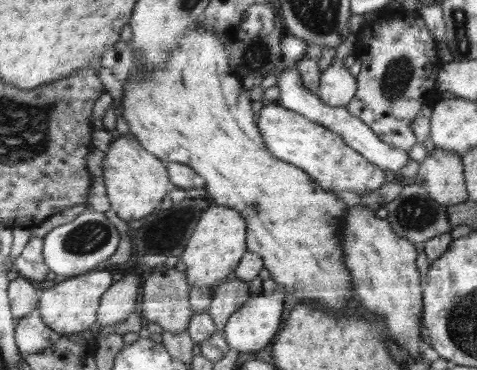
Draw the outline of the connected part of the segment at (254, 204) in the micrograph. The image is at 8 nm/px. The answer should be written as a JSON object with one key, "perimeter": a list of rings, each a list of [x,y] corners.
{"perimeter":[[[202,21],[194,23],[189,29],[186,29],[180,37],[178,37],[178,47],[172,51],[172,57],[165,63],[165,66],[160,66],[156,73],[154,72],[138,72],[139,67],[134,64],[133,70],[130,71],[127,81],[123,85],[123,98],[122,104],[122,116],[126,119],[126,123],[129,127],[129,132],[135,139],[141,144],[141,147],[148,152],[152,152],[160,160],[164,160],[165,163],[177,162],[187,167],[190,167],[197,175],[202,176],[205,181],[205,189],[210,194],[212,200],[217,205],[228,205],[228,207],[234,207],[234,210],[240,211],[241,215],[244,215],[246,222],[248,223],[248,249],[260,255],[263,259],[264,268],[272,275],[272,280],[276,281],[278,285],[284,285],[286,293],[292,295],[298,295],[300,299],[312,299],[312,301],[318,301],[320,305],[324,307],[330,307],[332,311],[340,311],[348,299],[352,297],[352,281],[350,281],[350,275],[348,275],[348,269],[344,267],[344,253],[342,253],[342,247],[340,247],[340,239],[338,239],[338,233],[340,233],[340,221],[346,213],[346,203],[336,197],[334,193],[330,191],[322,191],[318,187],[318,183],[306,175],[302,169],[286,163],[285,160],[277,159],[277,157],[266,148],[264,141],[262,140],[261,131],[254,121],[254,115],[252,113],[240,113],[236,111],[238,107],[238,97],[242,95],[242,83],[238,83],[240,79],[230,71],[228,67],[229,52],[225,48],[225,44],[221,40],[221,36],[215,34],[212,30],[207,30],[202,27]]]}

